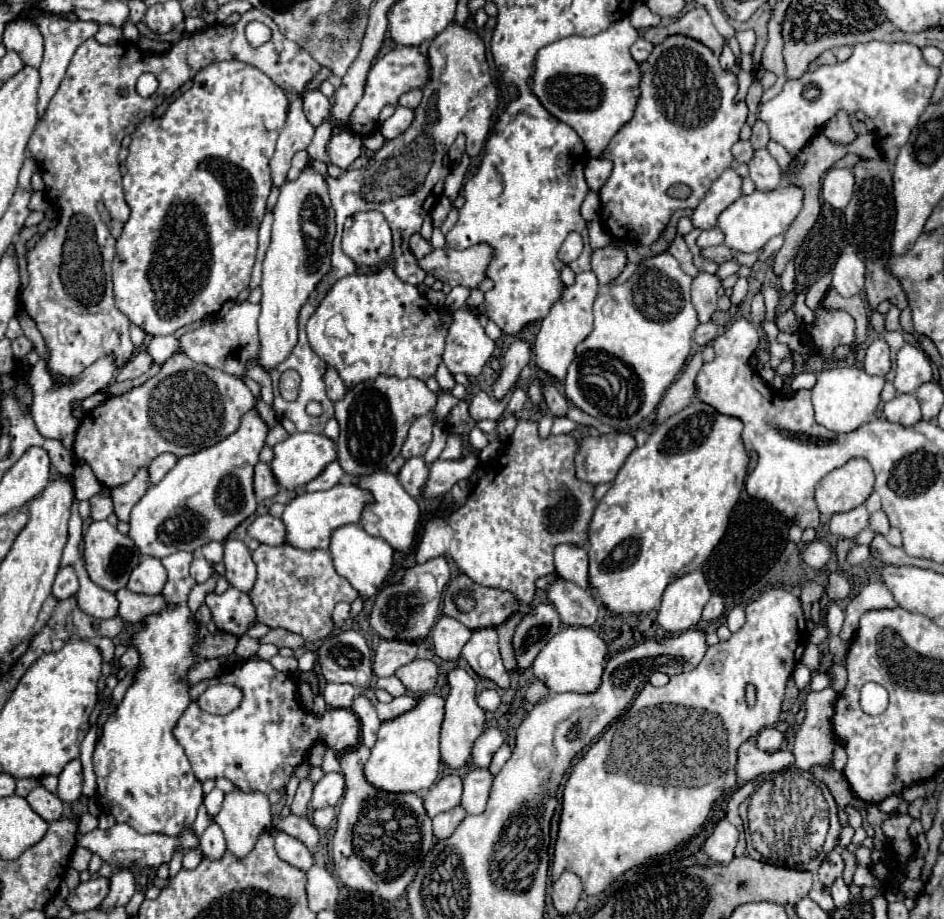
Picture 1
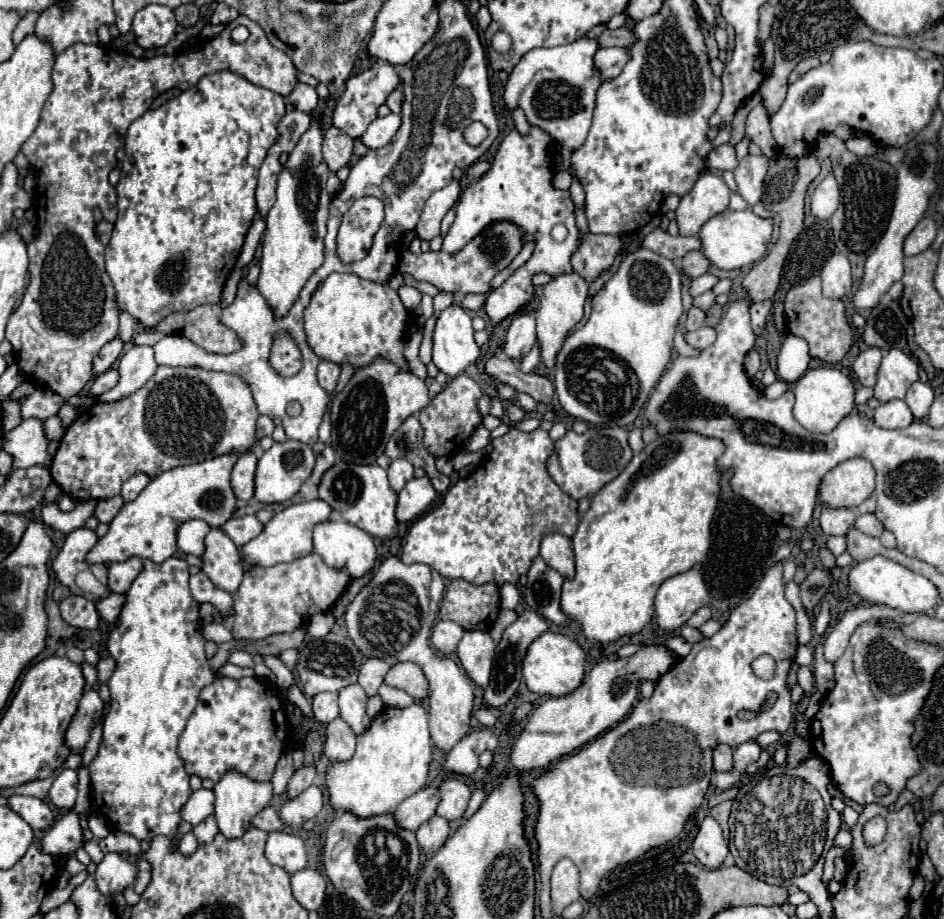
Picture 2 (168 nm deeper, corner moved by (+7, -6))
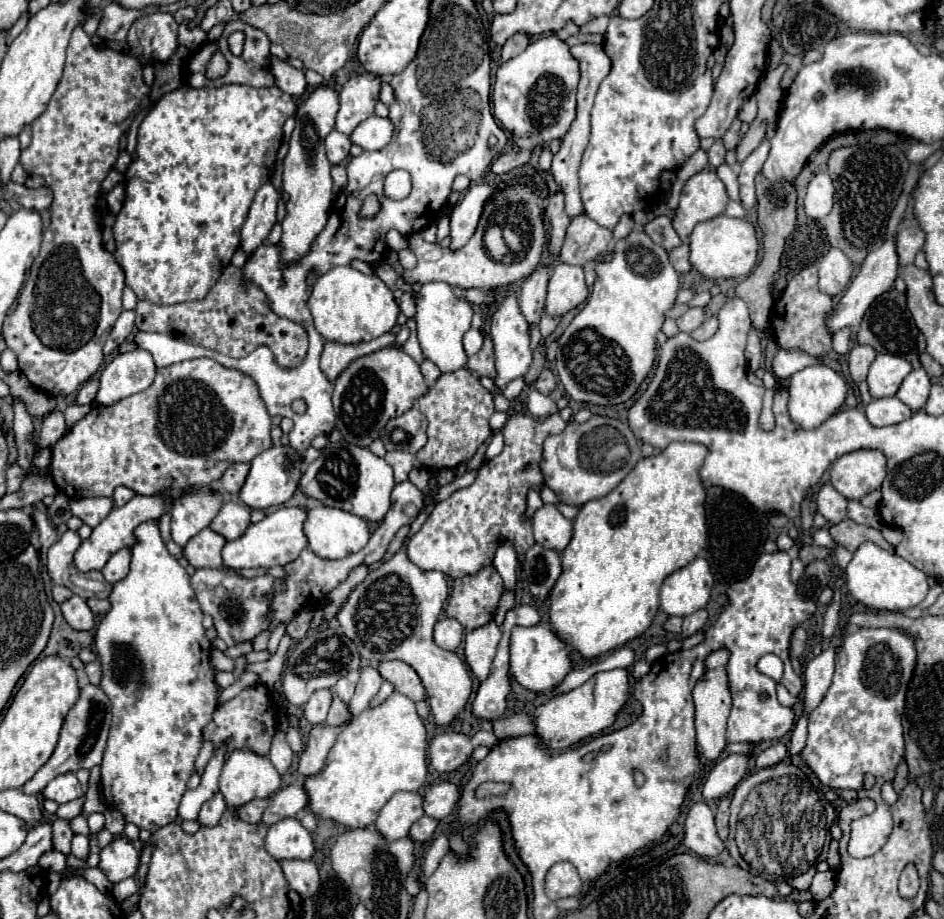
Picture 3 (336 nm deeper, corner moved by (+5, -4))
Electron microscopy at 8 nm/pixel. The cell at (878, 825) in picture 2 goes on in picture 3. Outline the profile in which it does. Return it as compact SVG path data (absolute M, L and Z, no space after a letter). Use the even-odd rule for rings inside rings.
M856 628L844 638L842 646L836 652L836 672L832 686L828 688L820 706L808 716L808 740L800 756L810 764L820 782L830 788L854 788L858 792L858 798L872 798L876 802L876 810L872 816L864 816L852 822L852 838L848 844L848 852L854 858L864 858L878 852L892 832L890 806L882 800L880 788L884 782L894 780L896 766L906 754L902 712L906 706L906 688L914 676L916 656L918 654L914 652L914 640L910 640L910 636L906 636L904 632L892 628ZM866 774L876 776L876 784L872 790L864 790L862 786Z

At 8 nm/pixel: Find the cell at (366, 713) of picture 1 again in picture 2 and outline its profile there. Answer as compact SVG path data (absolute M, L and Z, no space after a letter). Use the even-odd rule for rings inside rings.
M360 684L344 686L338 692L340 716L352 726L354 734L362 734L370 726L370 718L366 716L366 694L360 690Z

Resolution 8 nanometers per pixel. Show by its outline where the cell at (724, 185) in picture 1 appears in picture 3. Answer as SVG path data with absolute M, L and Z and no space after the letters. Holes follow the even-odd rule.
M702 170L694 174L682 188L680 204L672 220L674 230L682 240L690 236L696 224L724 214L728 204L726 186L718 178L716 170Z

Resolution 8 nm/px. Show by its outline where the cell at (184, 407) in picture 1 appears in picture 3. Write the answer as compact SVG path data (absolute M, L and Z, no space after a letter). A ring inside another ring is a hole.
M210 358L184 360L160 368L154 384L144 392L122 398L112 406L92 406L90 414L70 428L72 436L68 432L56 442L56 448L52 448L50 474L52 480L56 474L56 488L68 498L112 496L116 486L128 486L136 494L146 496L166 488L180 494L194 486L210 486L222 478L222 472L226 472L230 464L250 462L254 456L268 450L272 446L270 428L270 416L250 376Z

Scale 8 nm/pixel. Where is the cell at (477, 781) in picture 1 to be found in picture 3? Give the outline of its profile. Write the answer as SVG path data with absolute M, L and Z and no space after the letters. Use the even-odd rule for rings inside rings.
M438 782L424 794L424 812L436 820L450 816L460 800L460 790L452 782Z

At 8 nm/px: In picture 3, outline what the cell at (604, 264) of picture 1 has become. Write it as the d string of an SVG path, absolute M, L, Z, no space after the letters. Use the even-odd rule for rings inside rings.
M586 214L576 216L566 232L566 242L560 252L560 262L584 266L598 260L612 242L612 232L598 226Z

